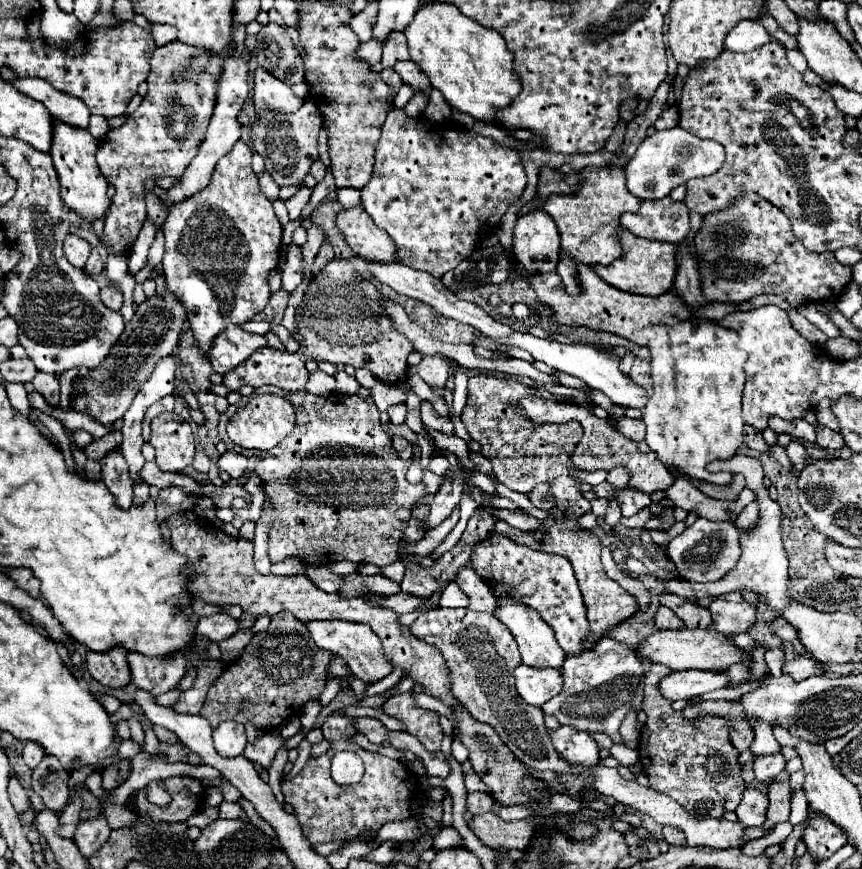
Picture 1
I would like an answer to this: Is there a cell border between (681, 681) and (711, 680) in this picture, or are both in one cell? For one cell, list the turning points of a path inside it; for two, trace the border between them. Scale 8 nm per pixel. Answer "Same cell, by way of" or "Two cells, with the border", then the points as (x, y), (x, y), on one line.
Same cell, by way of (707, 680)

